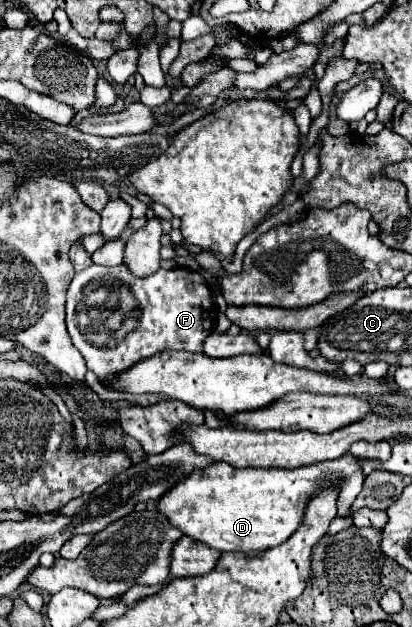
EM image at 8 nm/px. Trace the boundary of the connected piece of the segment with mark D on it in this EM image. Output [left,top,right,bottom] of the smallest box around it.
[157,452,365,552]

